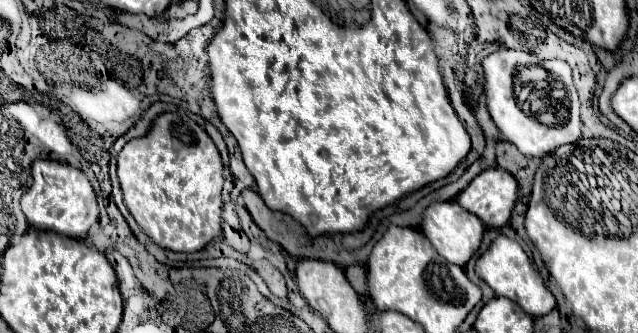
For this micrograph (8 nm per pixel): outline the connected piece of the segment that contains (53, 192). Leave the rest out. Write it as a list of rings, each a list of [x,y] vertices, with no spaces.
[[[37,159],[31,167],[31,175],[33,185],[21,197],[21,209],[27,221],[43,231],[55,231],[73,239],[83,239],[89,227],[99,219],[97,197],[85,173],[59,161]]]

